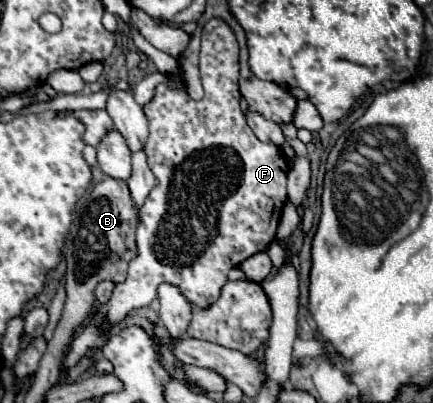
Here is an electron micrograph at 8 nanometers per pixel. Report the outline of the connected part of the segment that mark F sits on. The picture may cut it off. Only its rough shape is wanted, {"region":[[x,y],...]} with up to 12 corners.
{"region":[[202,31],[204,99],[156,87],[138,255],[64,359],[160,283],[210,307],[276,239],[288,163],[240,109],[240,47]]}

